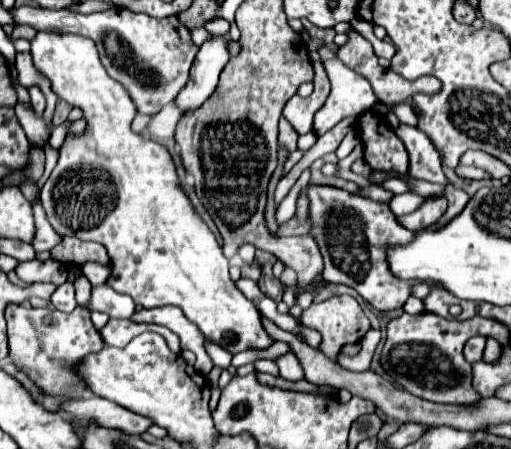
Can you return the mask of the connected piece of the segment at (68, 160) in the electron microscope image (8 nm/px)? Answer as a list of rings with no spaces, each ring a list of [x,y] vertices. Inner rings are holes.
[[[39,31],[31,41],[31,55],[33,65],[51,81],[51,89],[57,93],[57,97],[65,99],[73,107],[83,109],[82,114],[79,108],[73,108],[68,120],[75,122],[82,115],[87,119],[85,133],[73,141],[63,143],[59,163],[41,189],[41,203],[53,229],[59,235],[73,235],[77,239],[103,243],[113,261],[113,275],[107,285],[119,293],[131,295],[135,305],[143,305],[147,309],[177,305],[185,317],[199,327],[205,341],[213,341],[233,355],[239,351],[267,349],[273,345],[273,337],[261,323],[261,313],[231,281],[229,261],[223,255],[221,245],[207,229],[203,219],[195,213],[191,201],[179,187],[169,151],[163,145],[151,139],[143,139],[131,131],[129,125],[137,113],[135,103],[127,95],[125,87],[107,75],[95,43],[73,33],[63,35]]]

